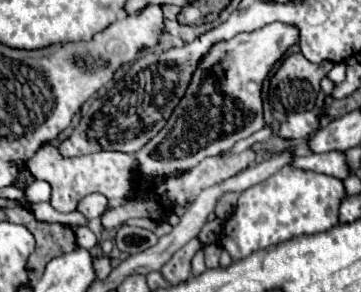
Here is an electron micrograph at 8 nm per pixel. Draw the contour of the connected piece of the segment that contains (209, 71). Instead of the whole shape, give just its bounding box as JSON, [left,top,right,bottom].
[136,23,298,185]

